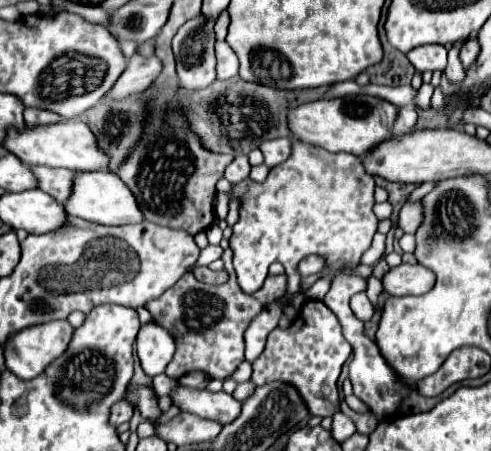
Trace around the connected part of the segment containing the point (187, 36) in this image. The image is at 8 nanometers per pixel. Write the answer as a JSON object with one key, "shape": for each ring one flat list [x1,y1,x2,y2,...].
{"shape":[[203,16,187,20,173,38,177,76,185,90,201,90,215,82,215,32]]}

